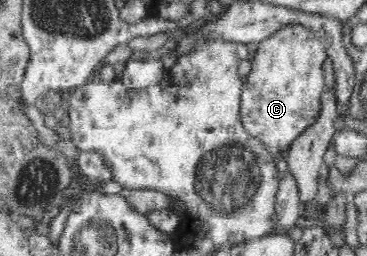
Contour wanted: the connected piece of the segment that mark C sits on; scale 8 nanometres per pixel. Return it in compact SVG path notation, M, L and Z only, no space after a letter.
M287 25L280 28L275 34L258 43L257 50L250 56L252 70L242 86L240 115L246 131L259 138L273 157L278 158L282 152L288 152L291 142L315 122L315 116L319 116L319 98L325 88L322 65L326 58L323 41L319 41L313 31L303 25Z

